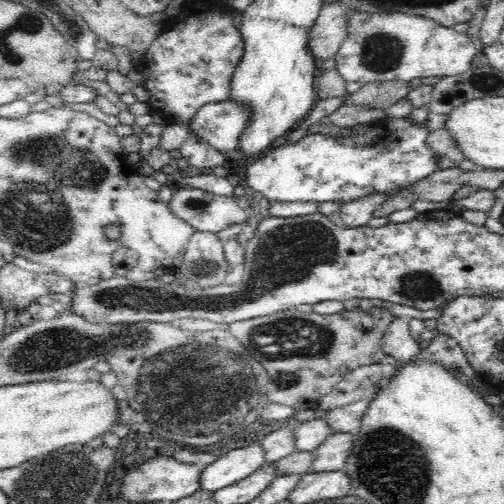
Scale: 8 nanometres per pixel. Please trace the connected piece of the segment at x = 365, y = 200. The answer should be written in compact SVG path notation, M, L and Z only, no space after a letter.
M410 184L410 186L404 186L404 188L398 188L398 190L389 192L376 192L376 194L370 194L358 200L344 203L336 212L330 214L328 218L338 226L350 228L366 226L368 220L372 217L373 210L376 210L376 207L380 206L384 199L404 189L409 189L412 185Z

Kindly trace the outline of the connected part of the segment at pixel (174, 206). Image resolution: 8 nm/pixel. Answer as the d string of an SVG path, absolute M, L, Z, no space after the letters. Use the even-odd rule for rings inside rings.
M181 186L168 207L195 231L217 233L246 219L236 197L220 196L190 186Z

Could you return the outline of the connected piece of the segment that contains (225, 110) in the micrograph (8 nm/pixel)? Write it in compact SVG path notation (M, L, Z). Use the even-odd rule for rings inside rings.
M226 100L204 104L186 125L191 136L200 138L220 152L237 148L251 110Z

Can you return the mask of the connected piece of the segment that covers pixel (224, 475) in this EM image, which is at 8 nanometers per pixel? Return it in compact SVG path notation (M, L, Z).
M260 442L252 446L230 450L215 462L202 469L199 479L200 489L214 493L225 486L232 486L257 472L266 463L264 448Z

